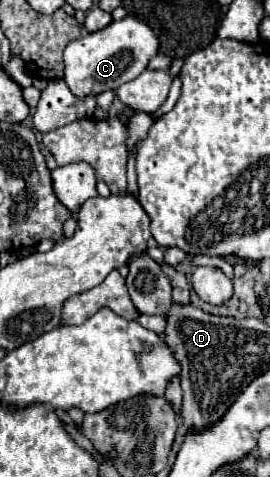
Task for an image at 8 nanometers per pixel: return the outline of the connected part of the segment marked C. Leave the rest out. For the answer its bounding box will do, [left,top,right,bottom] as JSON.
[64,16,158,96]

